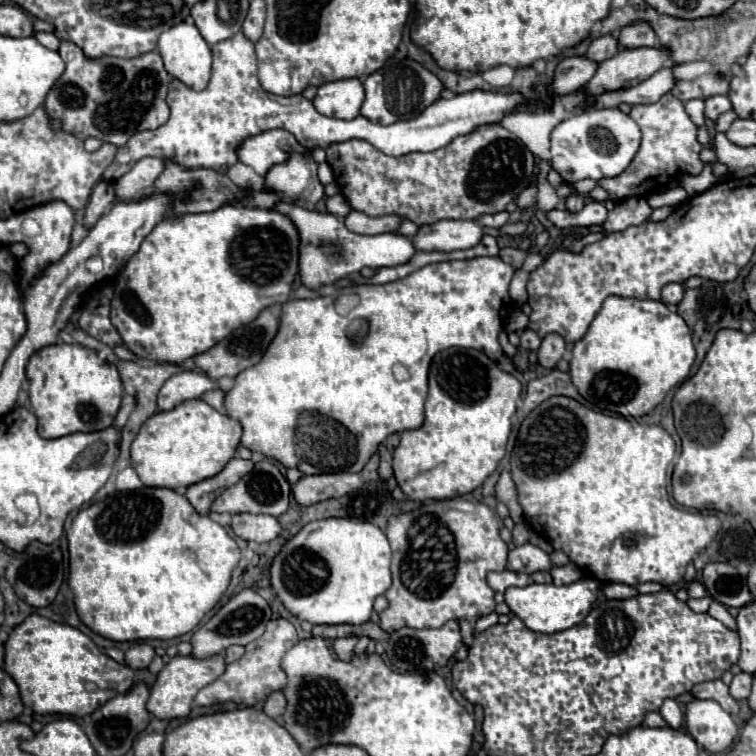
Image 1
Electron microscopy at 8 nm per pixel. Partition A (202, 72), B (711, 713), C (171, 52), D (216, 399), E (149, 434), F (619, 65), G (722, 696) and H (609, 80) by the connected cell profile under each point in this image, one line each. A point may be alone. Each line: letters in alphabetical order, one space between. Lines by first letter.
A C
B
D
E
F H
G

